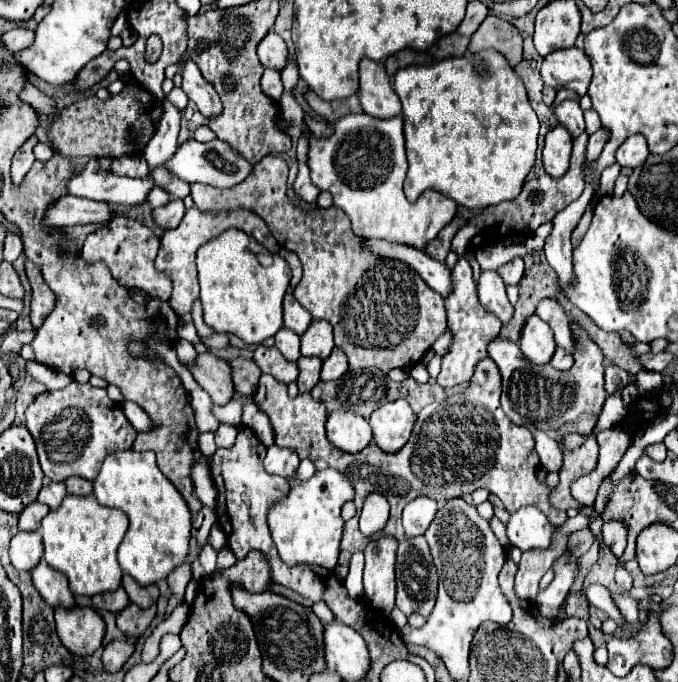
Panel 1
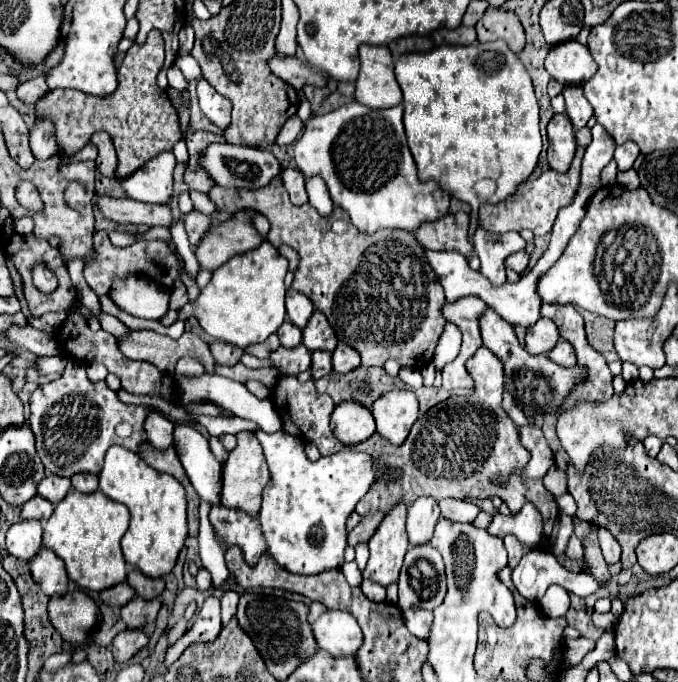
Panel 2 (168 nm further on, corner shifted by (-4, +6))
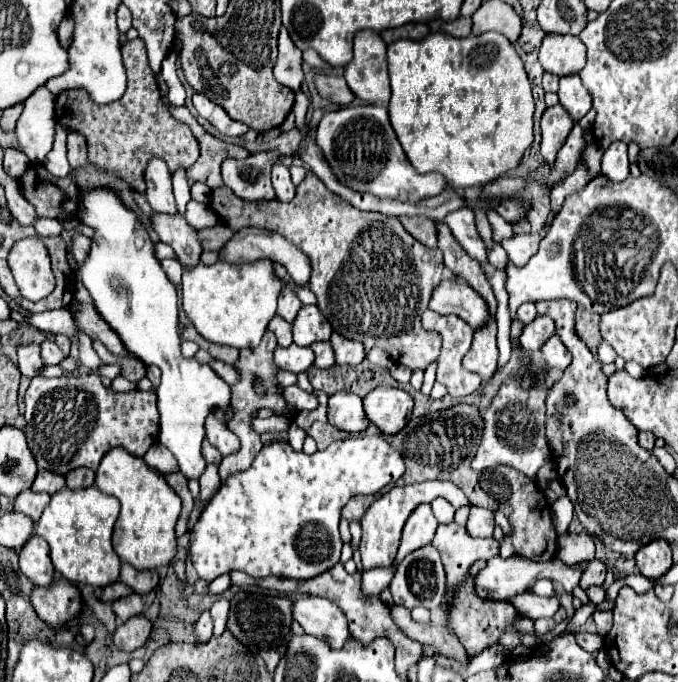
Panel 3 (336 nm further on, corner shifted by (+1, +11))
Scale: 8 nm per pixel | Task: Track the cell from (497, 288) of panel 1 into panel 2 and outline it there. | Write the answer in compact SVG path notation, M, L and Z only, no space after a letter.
M484 229L474 233L474 253L480 257L480 273L492 281L492 285L506 283L504 259L516 251L526 249L526 241L520 233L494 235Z

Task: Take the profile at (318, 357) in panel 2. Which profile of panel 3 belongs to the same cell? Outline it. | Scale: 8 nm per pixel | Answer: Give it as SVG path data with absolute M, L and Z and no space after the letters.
M331 342L313 344L311 350L315 352L315 366L317 368L331 368L335 364L335 354L333 354L333 348L331 348Z

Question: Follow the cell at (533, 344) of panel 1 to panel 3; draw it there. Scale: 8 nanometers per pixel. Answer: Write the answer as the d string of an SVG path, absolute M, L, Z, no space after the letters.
M537 316L531 324L523 328L521 346L529 352L537 352L553 332L555 332L553 320L549 316Z

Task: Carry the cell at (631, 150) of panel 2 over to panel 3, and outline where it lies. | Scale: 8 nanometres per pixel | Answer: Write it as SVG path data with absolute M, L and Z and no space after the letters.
M613 142L603 154L603 176L613 182L623 182L629 176L629 160L627 160L627 144Z

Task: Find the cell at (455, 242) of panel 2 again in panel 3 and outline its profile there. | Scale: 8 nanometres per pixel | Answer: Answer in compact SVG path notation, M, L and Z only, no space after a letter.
M401 216L399 222L427 248L437 248L437 226L433 220L427 220L425 216Z

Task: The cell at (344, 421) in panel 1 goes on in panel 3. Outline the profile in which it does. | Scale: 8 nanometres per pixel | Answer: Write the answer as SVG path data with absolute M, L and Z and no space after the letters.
M351 392L333 394L329 398L329 424L349 434L361 434L369 424L361 398Z

